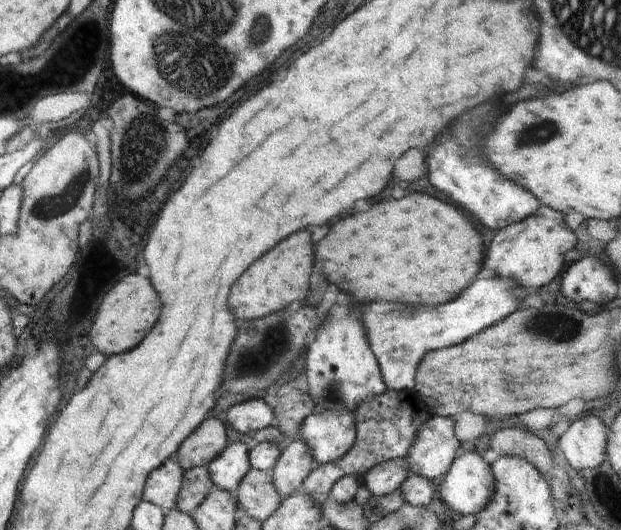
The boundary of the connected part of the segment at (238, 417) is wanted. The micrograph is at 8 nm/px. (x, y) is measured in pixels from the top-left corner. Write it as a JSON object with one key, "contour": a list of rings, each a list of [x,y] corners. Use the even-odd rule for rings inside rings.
{"contour":[[[249,399],[228,409],[227,423],[237,433],[251,435],[259,429],[275,425],[273,406],[263,399]]]}

